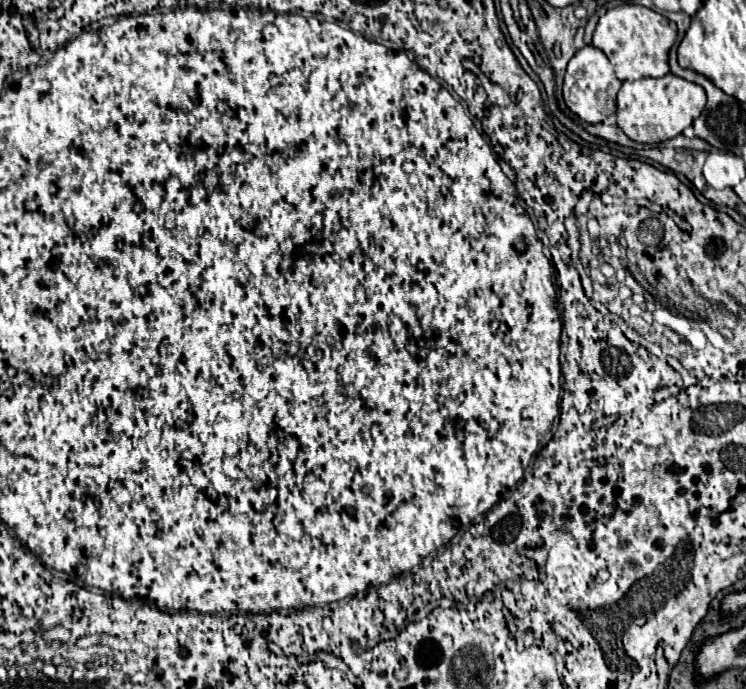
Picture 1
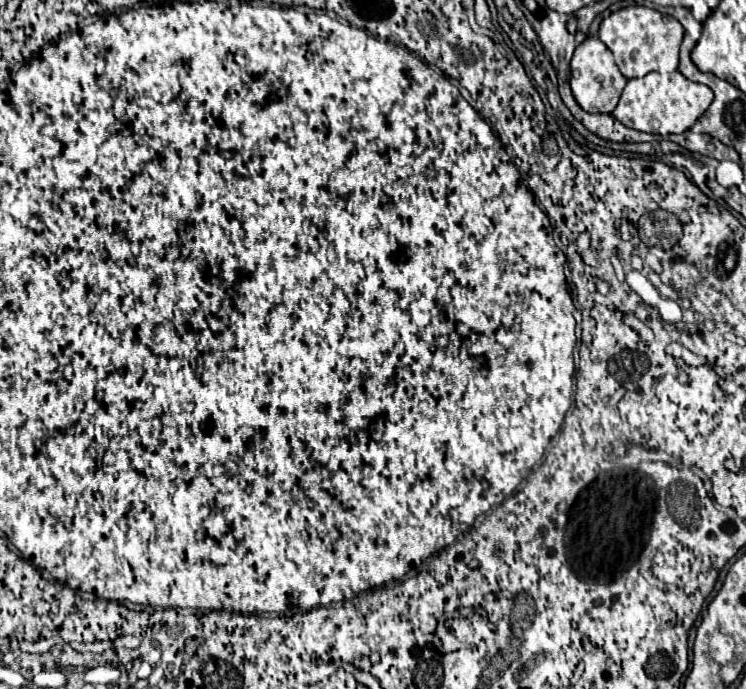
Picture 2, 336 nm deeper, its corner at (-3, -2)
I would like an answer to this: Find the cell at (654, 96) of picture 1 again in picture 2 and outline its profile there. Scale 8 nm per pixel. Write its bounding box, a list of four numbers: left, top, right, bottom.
[613,71,713,135]

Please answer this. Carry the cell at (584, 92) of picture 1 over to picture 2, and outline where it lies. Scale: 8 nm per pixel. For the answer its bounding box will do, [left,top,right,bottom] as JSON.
[569,37,627,113]

